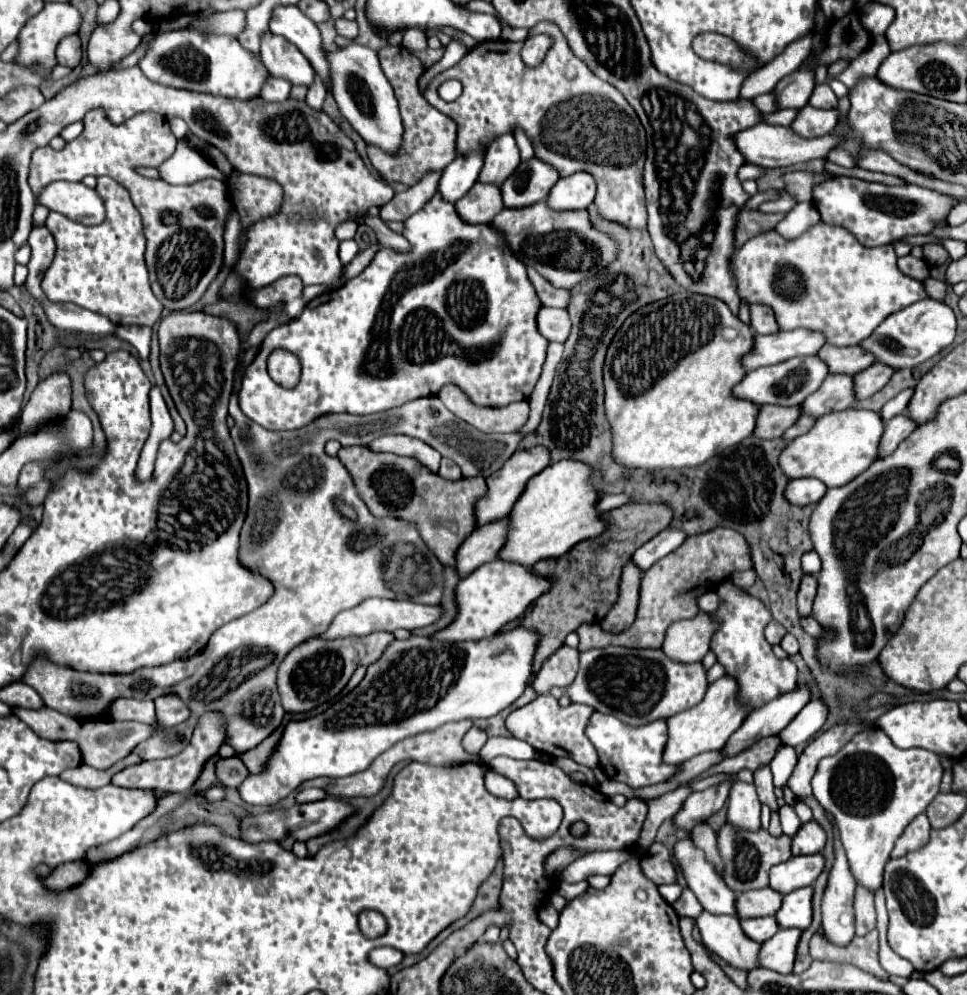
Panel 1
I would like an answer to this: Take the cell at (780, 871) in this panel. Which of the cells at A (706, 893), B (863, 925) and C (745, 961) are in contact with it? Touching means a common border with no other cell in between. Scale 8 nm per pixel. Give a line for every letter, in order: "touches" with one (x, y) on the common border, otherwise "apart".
A: apart
B: apart
C: apart

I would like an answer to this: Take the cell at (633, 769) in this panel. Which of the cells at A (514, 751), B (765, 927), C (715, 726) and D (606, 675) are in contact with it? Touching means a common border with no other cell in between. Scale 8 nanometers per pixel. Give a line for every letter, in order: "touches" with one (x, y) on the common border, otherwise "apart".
A: apart
B: apart
C: touches (664, 747)
D: touches (625, 722)

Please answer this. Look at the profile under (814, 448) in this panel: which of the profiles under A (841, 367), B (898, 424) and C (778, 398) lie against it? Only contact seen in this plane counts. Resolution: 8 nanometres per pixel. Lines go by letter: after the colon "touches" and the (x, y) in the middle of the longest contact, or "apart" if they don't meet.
A: apart
B: touches (879, 440)
C: apart

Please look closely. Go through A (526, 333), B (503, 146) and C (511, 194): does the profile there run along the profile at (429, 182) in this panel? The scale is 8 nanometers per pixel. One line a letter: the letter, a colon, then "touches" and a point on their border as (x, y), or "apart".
A: touches (420, 209)
B: apart
C: apart

